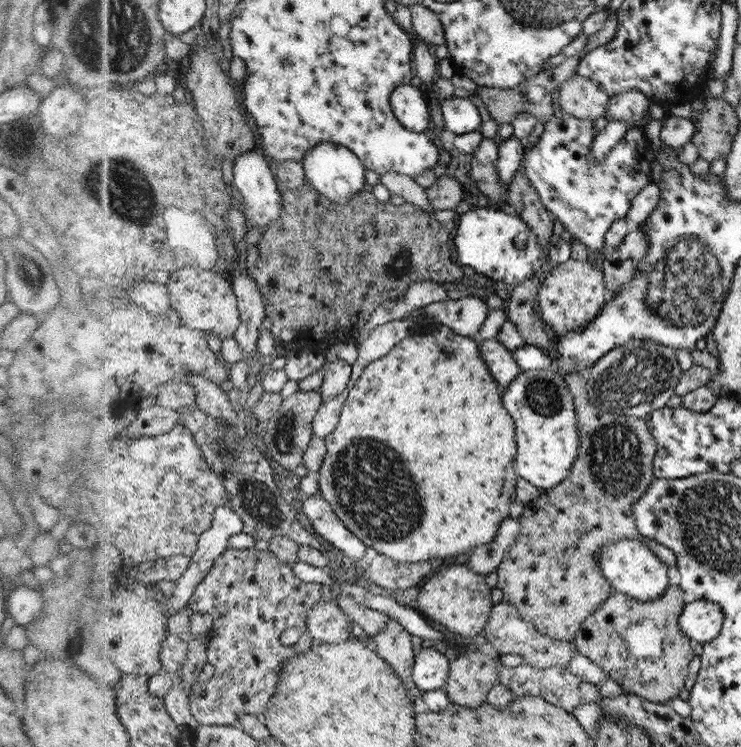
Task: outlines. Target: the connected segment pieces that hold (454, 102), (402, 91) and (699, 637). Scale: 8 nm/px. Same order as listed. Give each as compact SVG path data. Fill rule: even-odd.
M452 96L440 101L440 112L443 116L444 127L462 134L480 130L482 118L478 114L478 108L470 102L470 99Z
M400 84L391 94L391 107L398 119L412 132L422 132L430 126L428 106L422 92L408 84Z
M698 600L686 604L679 624L694 642L711 641L718 636L724 622L724 612L720 604L708 600Z

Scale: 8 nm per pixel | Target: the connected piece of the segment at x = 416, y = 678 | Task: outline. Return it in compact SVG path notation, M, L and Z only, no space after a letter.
M440 646L422 648L415 656L412 670L412 681L416 688L421 693L443 689L446 686L446 678L450 678L448 664L450 660L440 654Z

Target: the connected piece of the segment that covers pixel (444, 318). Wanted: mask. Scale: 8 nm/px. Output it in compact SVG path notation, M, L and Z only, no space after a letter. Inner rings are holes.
M480 297L436 301L424 306L427 316L450 327L459 336L477 337L481 324L488 316L488 306Z

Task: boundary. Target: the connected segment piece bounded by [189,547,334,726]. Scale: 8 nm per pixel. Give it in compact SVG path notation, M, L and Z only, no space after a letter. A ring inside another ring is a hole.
M230 547L226 550L212 572L200 583L189 605L193 611L214 615L216 620L209 645L209 662L216 668L216 672L210 680L203 679L197 684L190 697L191 713L198 722L201 725L235 725L242 716L248 714L265 719L272 698L278 692L288 659L302 655L316 645L308 625L310 611L316 603L330 601L332 598L334 593L331 586L300 579L294 566L280 560L271 549L240 550ZM290 628L298 628L303 634L297 644L286 646L282 642L282 634Z

